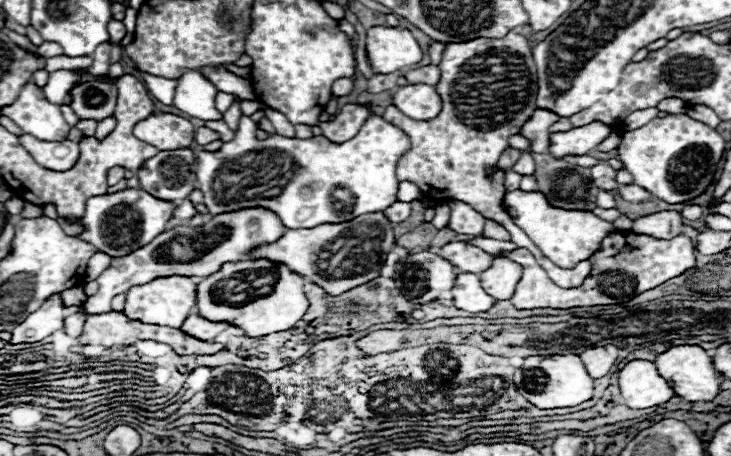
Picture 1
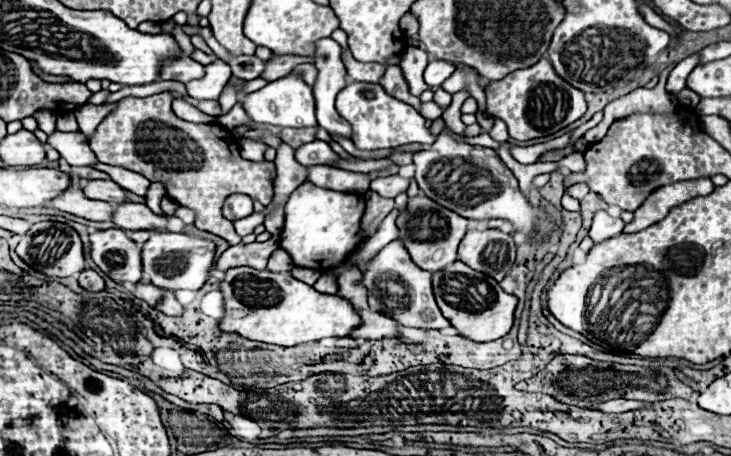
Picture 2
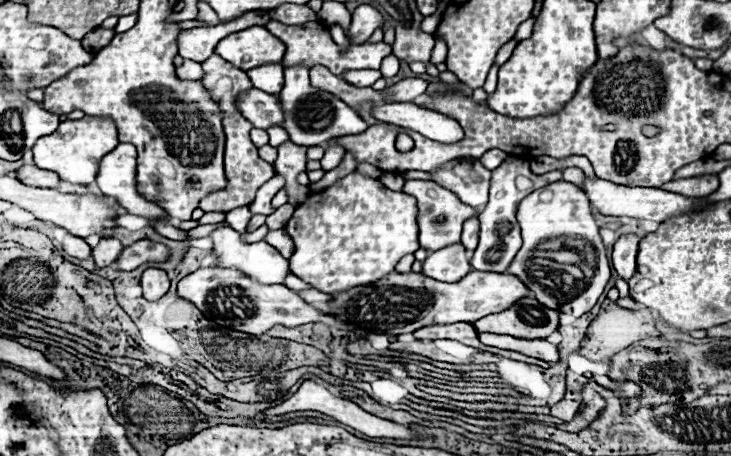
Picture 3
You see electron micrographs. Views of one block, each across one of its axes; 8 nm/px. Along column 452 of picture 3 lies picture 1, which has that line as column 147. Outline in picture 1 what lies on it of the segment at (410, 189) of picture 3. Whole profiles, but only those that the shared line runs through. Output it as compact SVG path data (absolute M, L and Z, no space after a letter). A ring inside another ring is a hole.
M126 188L122 192L104 194L104 196L92 196L88 198L84 218L80 222L86 226L86 230L80 234L82 240L88 240L94 244L100 252L108 256L126 256L148 242L152 242L158 234L166 230L166 224L172 216L176 204L156 200L152 194L136 188Z

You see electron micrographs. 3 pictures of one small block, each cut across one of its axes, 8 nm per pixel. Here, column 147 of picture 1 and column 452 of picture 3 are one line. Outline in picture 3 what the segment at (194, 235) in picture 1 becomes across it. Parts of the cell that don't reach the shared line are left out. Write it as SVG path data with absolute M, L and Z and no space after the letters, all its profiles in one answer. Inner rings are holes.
M452 244L450 248L442 248L432 252L422 266L422 274L442 282L458 282L468 272L472 272L468 252L462 244Z

